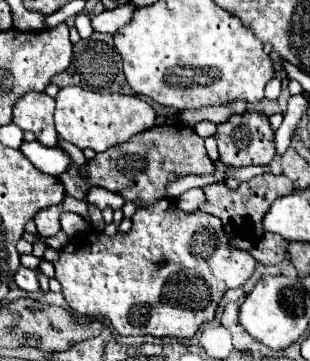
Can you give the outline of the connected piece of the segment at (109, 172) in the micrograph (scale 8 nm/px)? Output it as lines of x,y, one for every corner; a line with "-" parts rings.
163,125
163,129
153,127
151,131
139,133
121,145
113,145
111,149
97,153
95,159
87,161
87,169
89,169
89,181
83,181
73,165
61,177
67,195
75,199
85,199
87,187
97,185
123,195
125,201
141,201
143,207
149,207
155,201
165,199
165,187
169,181
175,181
177,177
183,177
187,173
199,173
199,175
213,173
215,165
205,153
203,139
193,129
189,127
177,129

